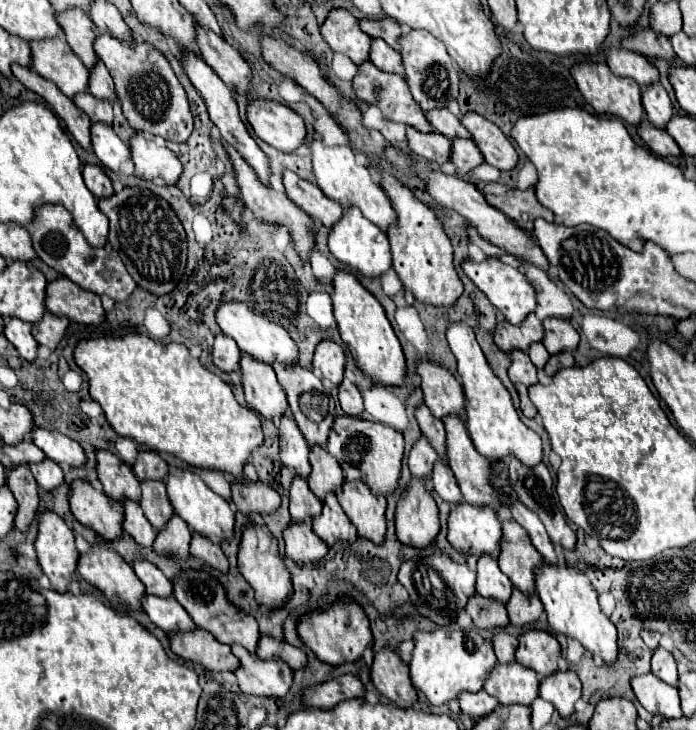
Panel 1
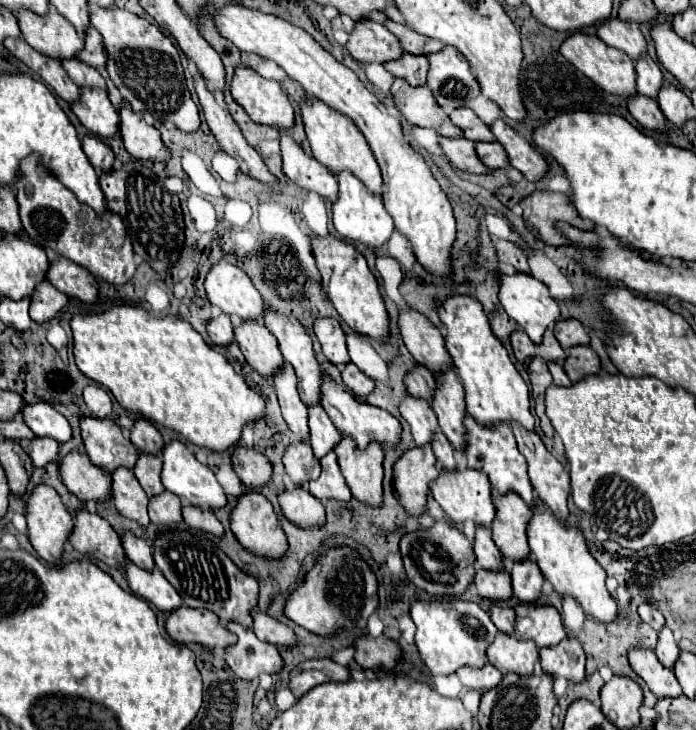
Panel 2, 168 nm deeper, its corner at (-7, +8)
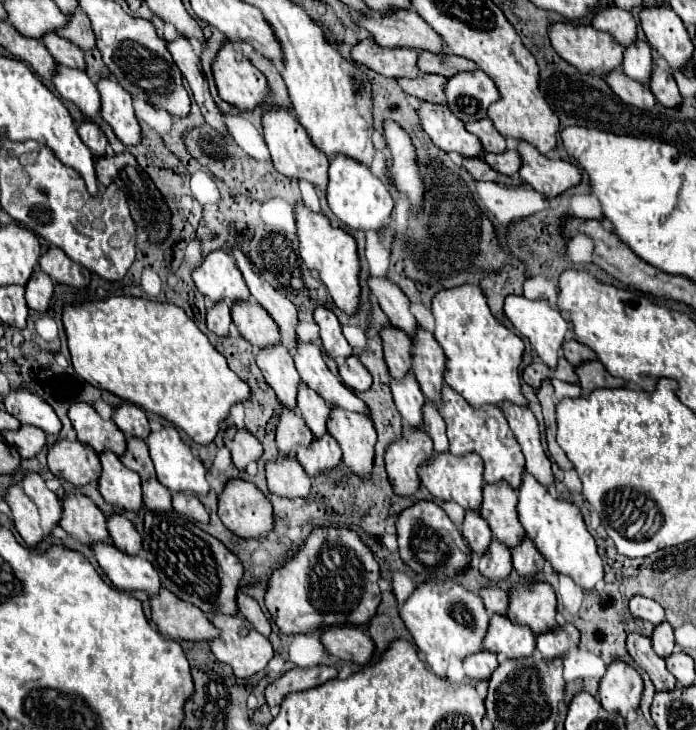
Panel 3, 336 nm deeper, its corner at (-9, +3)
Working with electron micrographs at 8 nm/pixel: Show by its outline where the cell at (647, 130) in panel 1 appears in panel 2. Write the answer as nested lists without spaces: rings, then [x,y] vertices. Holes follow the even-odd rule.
[[[638,94],[634,98],[628,98],[628,110],[634,116],[634,120],[640,122],[644,128],[656,130],[656,132],[668,130],[666,116],[660,112],[660,106],[656,100],[648,100],[646,96]]]

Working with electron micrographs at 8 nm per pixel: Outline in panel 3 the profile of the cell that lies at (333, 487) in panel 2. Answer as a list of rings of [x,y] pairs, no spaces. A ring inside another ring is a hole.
[[[324,433],[322,437],[314,437],[310,447],[300,445],[296,451],[296,457],[298,457],[300,465],[306,469],[306,473],[310,477],[314,477],[320,471],[338,467],[340,459],[342,459],[342,451],[340,451],[338,443],[334,441],[334,437],[330,433]]]

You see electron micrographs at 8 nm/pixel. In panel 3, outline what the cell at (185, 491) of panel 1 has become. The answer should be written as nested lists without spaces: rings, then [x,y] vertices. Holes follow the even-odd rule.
[[[164,425],[160,431],[152,431],[146,437],[146,445],[150,449],[150,459],[156,467],[156,477],[158,481],[168,487],[172,493],[186,491],[186,493],[196,493],[196,495],[206,495],[208,493],[208,481],[206,481],[206,469],[198,457],[192,455],[190,447],[180,439],[178,431],[172,425]]]

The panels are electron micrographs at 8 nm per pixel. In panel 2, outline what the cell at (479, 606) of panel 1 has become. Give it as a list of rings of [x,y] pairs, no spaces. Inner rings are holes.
[[[480,568],[476,572],[474,584],[476,584],[478,594],[490,602],[506,602],[512,596],[510,574],[506,570],[504,572],[484,572]]]

